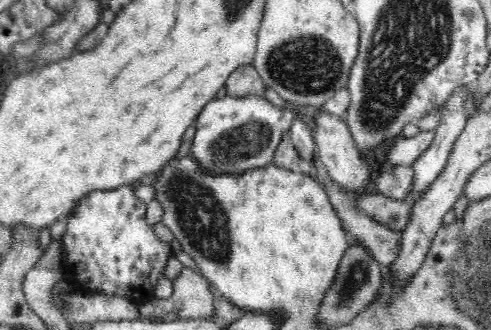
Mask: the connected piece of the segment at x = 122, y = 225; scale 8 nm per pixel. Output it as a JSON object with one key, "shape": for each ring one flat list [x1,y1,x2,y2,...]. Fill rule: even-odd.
{"shape":[[120,185,114,190,94,192,79,202,78,208,67,217,66,231,61,238,60,248,64,252,62,266,64,277,84,294,104,297,124,297,129,300,155,301,155,290,168,258,174,254,170,243,162,242,154,234,152,225,146,222,146,203,136,197,136,187]]}

